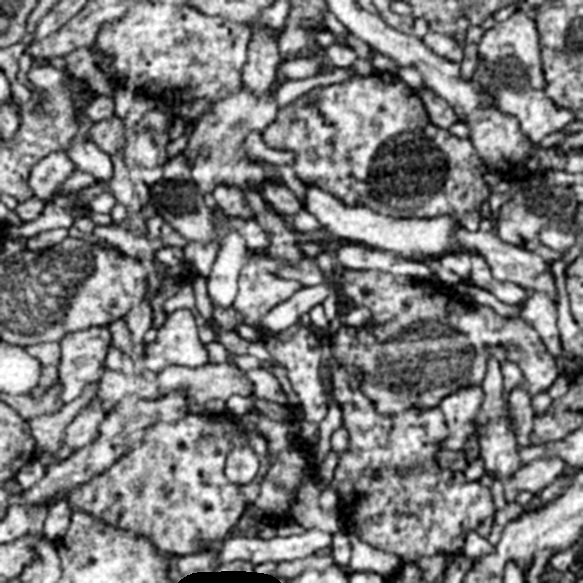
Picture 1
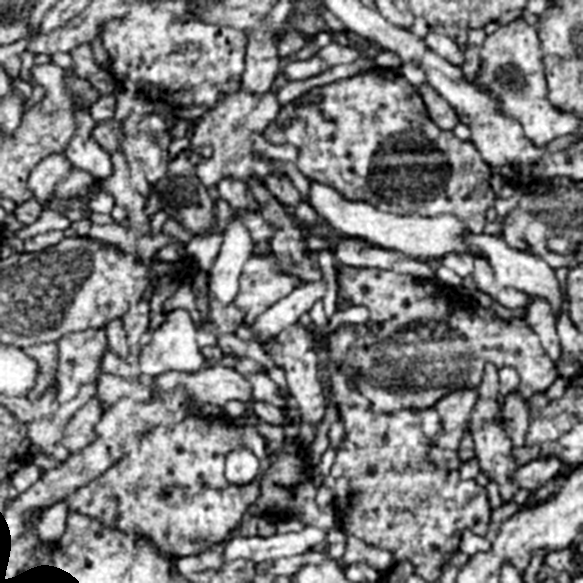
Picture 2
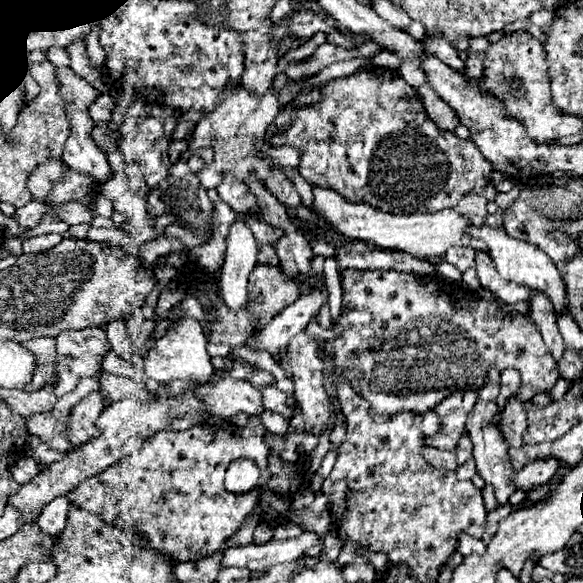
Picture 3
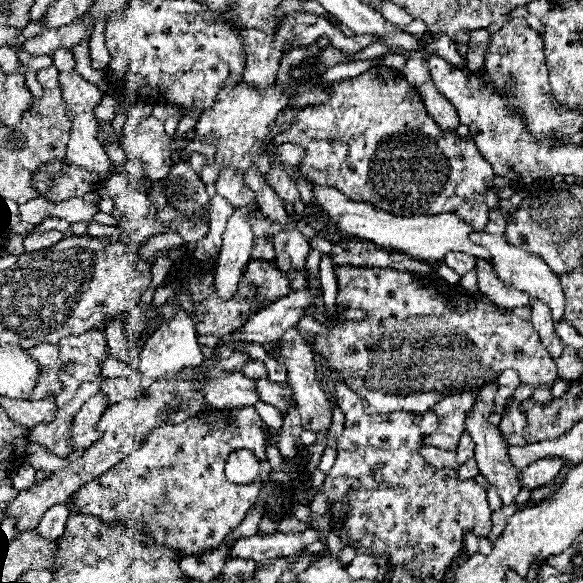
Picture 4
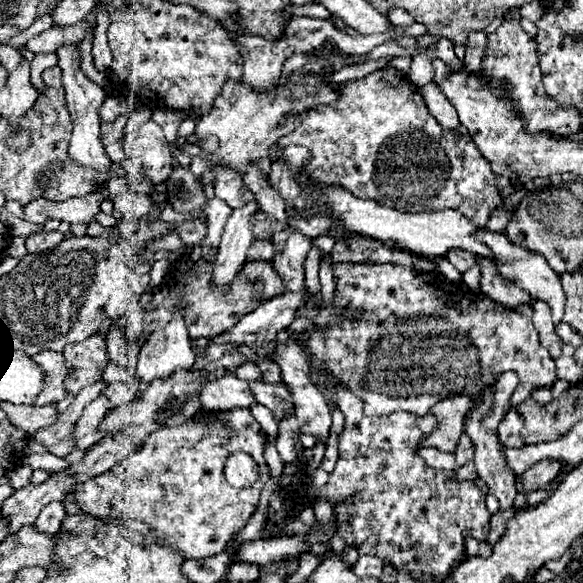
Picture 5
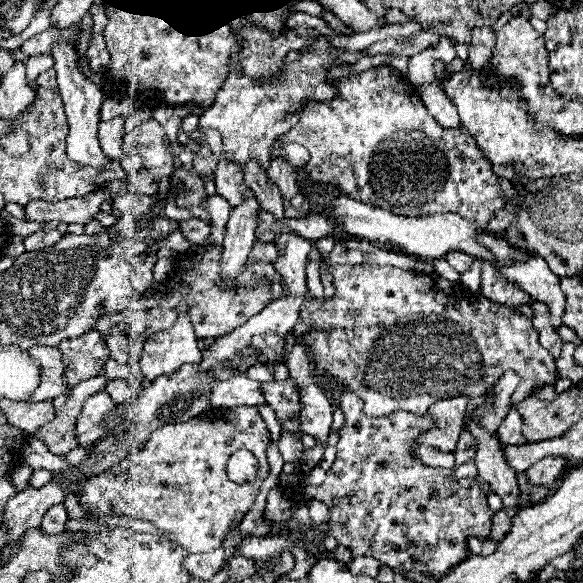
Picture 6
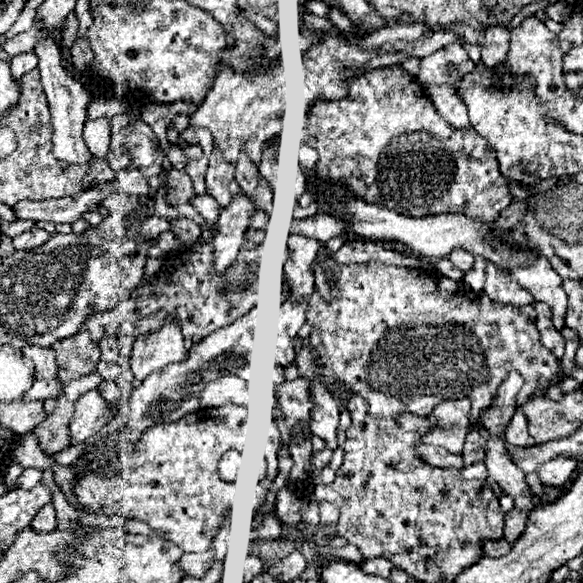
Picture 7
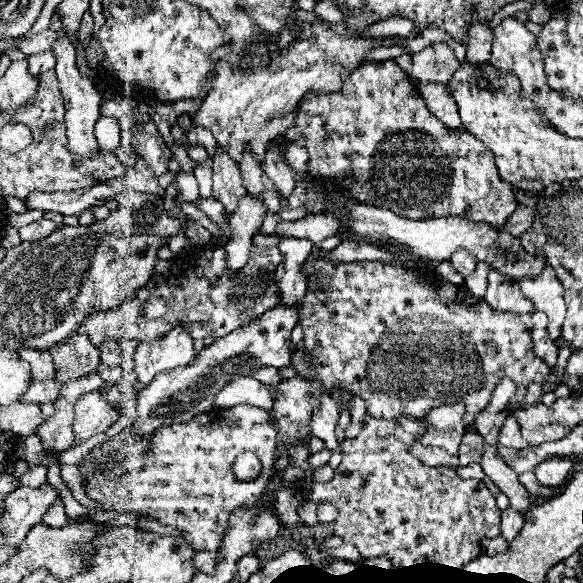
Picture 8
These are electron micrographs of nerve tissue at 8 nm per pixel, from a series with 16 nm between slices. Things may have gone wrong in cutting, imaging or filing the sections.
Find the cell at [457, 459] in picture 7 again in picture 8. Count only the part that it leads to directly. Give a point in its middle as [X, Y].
[433, 457]

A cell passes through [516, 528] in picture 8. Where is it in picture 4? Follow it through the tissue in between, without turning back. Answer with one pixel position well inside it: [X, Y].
[499, 518]

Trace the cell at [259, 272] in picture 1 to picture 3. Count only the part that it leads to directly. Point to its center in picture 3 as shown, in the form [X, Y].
[269, 290]

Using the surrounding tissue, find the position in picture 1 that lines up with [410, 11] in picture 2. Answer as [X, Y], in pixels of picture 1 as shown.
[409, 13]

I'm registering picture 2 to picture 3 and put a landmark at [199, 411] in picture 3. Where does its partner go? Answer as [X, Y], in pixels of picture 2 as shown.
[192, 402]

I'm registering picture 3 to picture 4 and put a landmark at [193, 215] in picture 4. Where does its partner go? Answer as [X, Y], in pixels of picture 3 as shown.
[195, 220]

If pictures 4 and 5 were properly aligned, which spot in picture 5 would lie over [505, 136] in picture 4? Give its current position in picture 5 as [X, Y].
[502, 136]

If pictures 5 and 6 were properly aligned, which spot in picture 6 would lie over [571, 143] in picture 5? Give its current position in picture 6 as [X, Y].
[575, 143]

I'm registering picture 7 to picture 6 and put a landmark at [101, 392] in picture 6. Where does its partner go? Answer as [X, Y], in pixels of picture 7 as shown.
[93, 392]

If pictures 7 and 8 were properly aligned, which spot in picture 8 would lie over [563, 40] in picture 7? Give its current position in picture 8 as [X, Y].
[542, 41]

